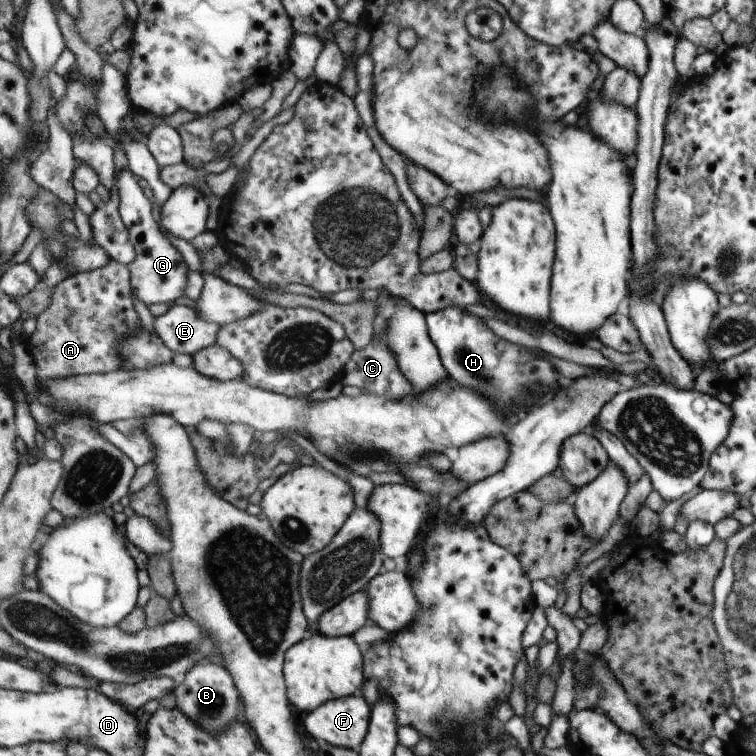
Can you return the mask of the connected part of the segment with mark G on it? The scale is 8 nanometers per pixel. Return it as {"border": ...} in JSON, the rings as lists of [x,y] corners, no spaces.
{"border":[[[129,168],[119,173],[116,186],[121,196],[120,214],[137,252],[137,259],[128,268],[132,273],[133,293],[138,303],[151,306],[185,301],[189,266],[184,255],[173,245],[160,222],[155,219],[154,203],[147,198],[139,186],[138,177]]]}

